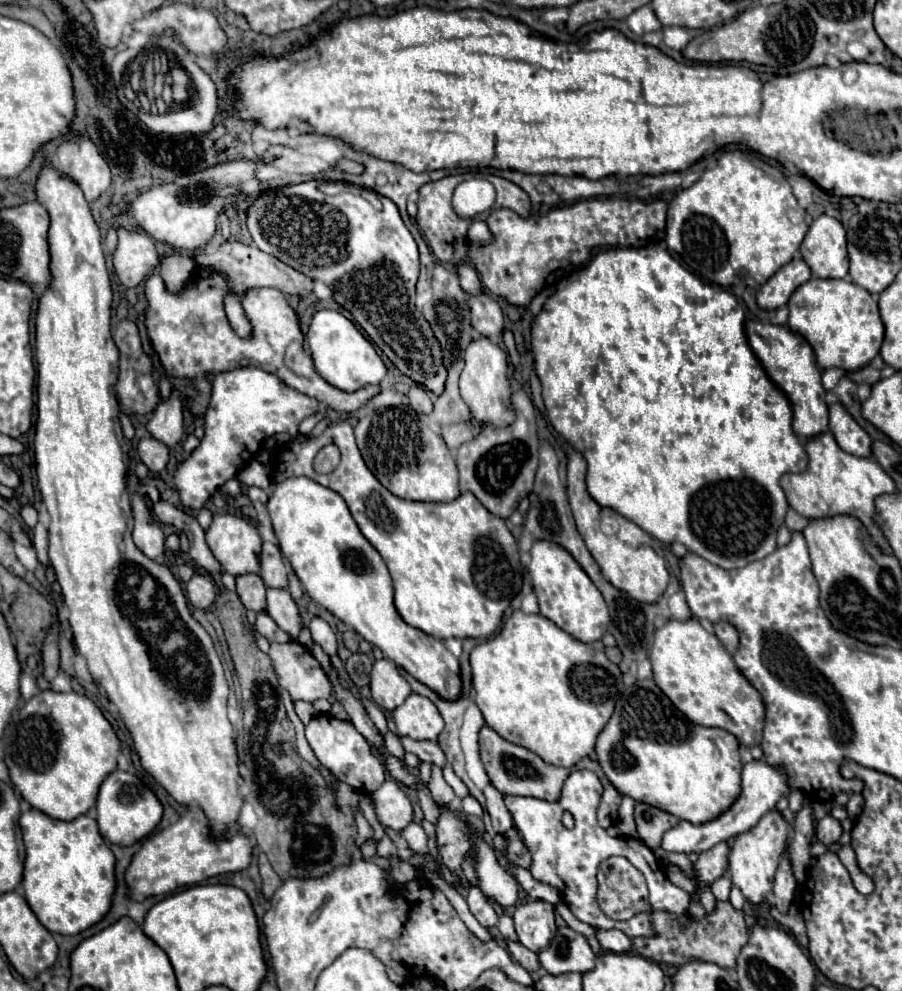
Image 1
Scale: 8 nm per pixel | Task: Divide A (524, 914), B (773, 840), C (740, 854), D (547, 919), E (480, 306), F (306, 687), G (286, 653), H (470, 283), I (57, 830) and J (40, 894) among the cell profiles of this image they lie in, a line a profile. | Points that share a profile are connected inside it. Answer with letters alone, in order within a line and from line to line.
A D
B C
E
F G
H
I J

